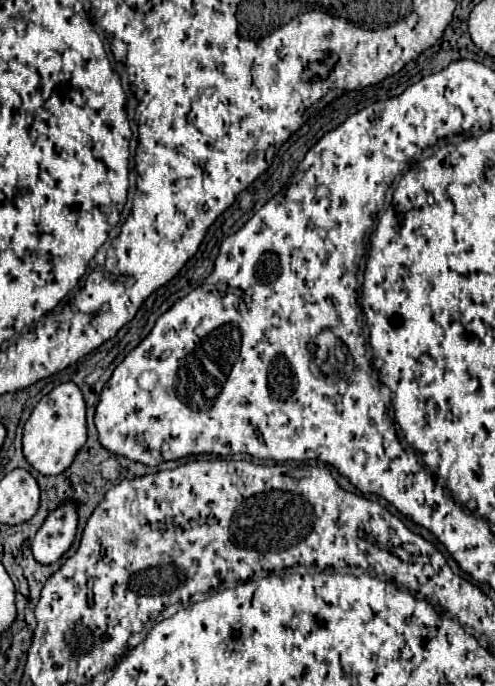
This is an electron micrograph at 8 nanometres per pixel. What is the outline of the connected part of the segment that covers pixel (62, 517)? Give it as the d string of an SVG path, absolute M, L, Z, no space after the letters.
M67 501L45 519L45 523L31 540L31 550L38 563L43 565L55 563L71 547L77 529L75 509L77 505L73 501Z

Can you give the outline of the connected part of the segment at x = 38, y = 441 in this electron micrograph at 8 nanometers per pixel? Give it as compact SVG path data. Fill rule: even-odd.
M61 383L57 385L47 397L43 397L37 407L33 409L29 421L23 429L23 453L25 459L43 475L59 475L65 471L79 449L87 441L87 423L85 423L85 399L81 389L75 383ZM53 399L55 403L49 405L47 401Z

